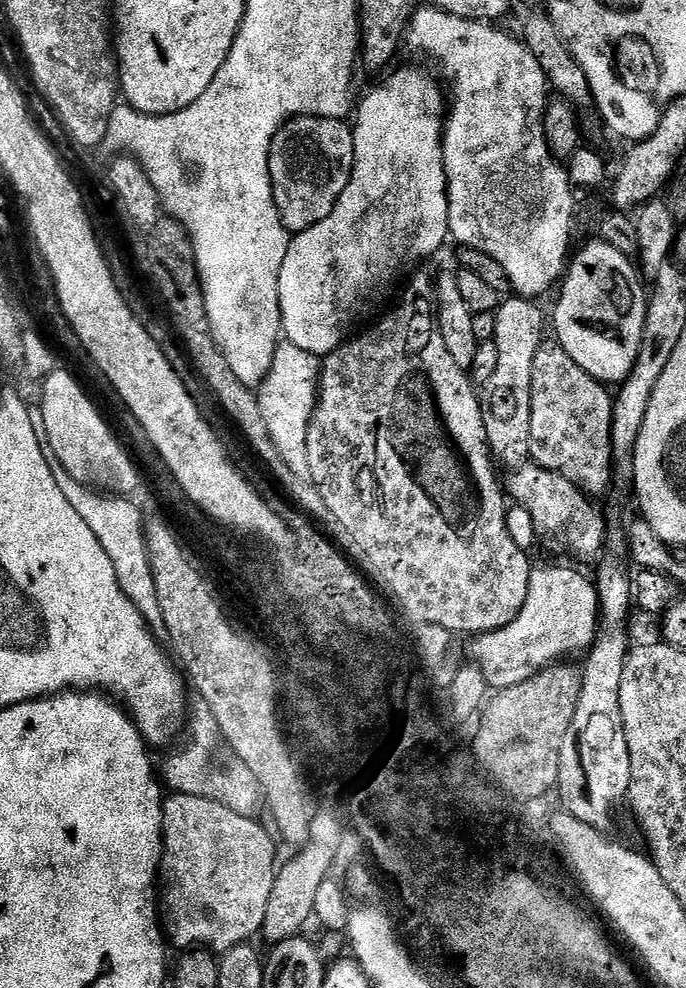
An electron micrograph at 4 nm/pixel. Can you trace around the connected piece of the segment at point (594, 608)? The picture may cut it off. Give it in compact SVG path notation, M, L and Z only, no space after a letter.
M533 567L530 586L526 594L526 602L514 618L506 626L502 626L497 632L486 632L475 637L472 644L472 656L474 664L480 668L489 689L499 690L518 686L518 682L526 682L534 674L538 674L553 662L563 661L565 658L576 658L579 654L587 653L596 641L600 621L602 619L600 609L600 596L596 593L596 585L588 580L580 572L572 568L540 568Z

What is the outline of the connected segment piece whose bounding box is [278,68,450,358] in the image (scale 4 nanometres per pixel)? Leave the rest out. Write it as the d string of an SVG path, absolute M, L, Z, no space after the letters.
M400 68L389 80L384 80L364 101L359 101L355 109L356 124L354 123L354 166L352 177L342 190L342 198L330 210L322 222L310 226L304 232L293 235L292 245L286 254L286 262L282 262L282 274L278 278L278 294L280 295L280 327L282 336L287 343L299 346L310 354L321 358L329 356L335 348L349 339L352 327L371 310L376 299L383 292L388 292L396 284L396 279L404 272L407 264L416 264L427 256L432 256L444 243L449 243L448 231L448 185L444 182L444 126L446 123L446 96L440 93L440 88L420 68Z

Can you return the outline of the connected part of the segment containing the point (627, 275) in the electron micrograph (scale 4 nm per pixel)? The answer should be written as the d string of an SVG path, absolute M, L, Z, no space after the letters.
M594 238L577 256L575 253L562 277L560 301L556 304L556 313L550 316L551 327L552 324L556 327L554 338L560 343L562 350L566 350L566 354L570 354L570 358L574 358L574 362L578 362L582 370L586 370L586 374L605 386L623 384L630 370L634 370L634 362L638 362L638 350L642 350L642 334L646 330L649 297L643 282L645 283L638 275L637 265L601 238Z

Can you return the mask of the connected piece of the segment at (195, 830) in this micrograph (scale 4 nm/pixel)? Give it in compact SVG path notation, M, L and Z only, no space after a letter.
M172 794L165 799L164 802L164 853L160 856L160 870L158 873L158 916L162 921L163 931L166 933L166 940L169 945L172 944L174 947L178 948L177 950L187 950L187 949L195 949L197 946L203 946L205 949L211 950L216 954L223 954L225 952L229 952L231 948L234 946L238 946L239 944L249 943L253 939L252 935L259 933L264 926L264 919L266 918L266 902L270 902L270 890L274 890L274 882L276 878L276 873L278 869L278 861L276 862L276 844L277 841L274 839L272 841L272 836L267 832L266 829L263 828L262 825L259 824L259 819L244 817L242 814L236 814L234 811L227 809L226 806L220 805L216 801L212 801L210 798L202 798L202 797L192 797L190 794Z

